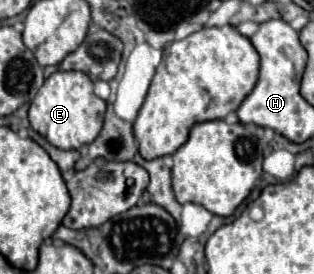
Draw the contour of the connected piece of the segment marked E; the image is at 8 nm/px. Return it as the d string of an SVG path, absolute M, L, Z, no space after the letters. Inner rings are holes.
M58 70L38 90L36 98L30 104L28 120L30 126L40 136L44 136L52 146L60 150L78 150L84 144L90 144L98 136L98 132L102 130L104 112L106 112L106 102L94 94L90 76L86 76L84 72Z

